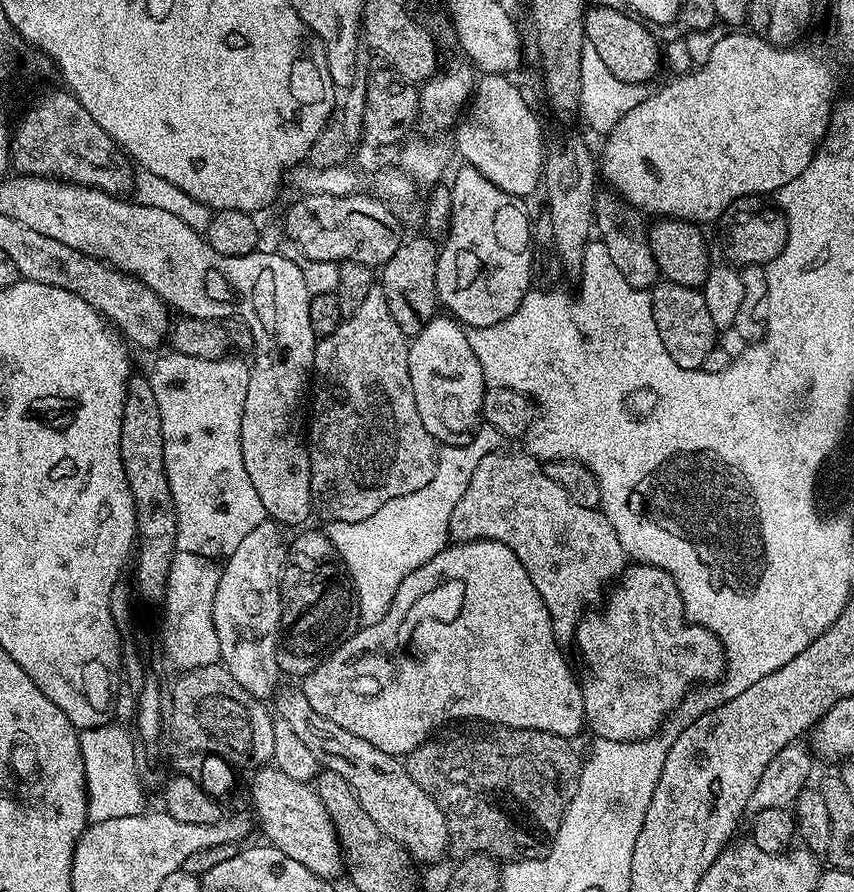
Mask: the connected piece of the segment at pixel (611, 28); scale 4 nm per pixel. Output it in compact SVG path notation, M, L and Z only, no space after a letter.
M589 7L584 13L584 39L598 50L598 58L606 62L606 70L610 70L614 78L627 84L647 85L648 80L655 78L660 64L662 68L662 48L656 45L653 29L644 20L624 12L616 8Z

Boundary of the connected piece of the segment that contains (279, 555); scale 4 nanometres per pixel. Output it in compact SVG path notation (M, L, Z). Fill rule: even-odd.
M271 518L264 519L246 539L238 545L238 550L223 561L218 582L218 594L214 594L214 630L218 634L219 663L255 700L264 702L275 697L276 689L281 687L282 673L278 662L280 643L280 575L288 562L289 541L284 540L285 529Z

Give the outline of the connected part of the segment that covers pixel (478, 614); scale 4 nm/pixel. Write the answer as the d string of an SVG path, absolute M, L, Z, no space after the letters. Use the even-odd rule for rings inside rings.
M466 540L452 542L444 547L426 566L418 566L414 574L410 574L398 586L398 594L394 594L394 602L382 614L379 622L357 627L356 631L346 642L342 642L330 655L320 661L320 665L303 677L302 687L306 694L306 702L322 718L330 718L330 722L342 726L342 730L350 730L358 738L366 738L370 746L378 746L386 754L397 758L407 757L422 741L429 739L443 724L451 720L485 720L488 726L501 724L507 728L525 728L526 730L546 730L550 734L558 734L569 738L576 738L581 731L585 731L584 703L580 680L572 673L568 660L564 657L565 649L554 634L554 626L550 614L546 610L546 602L542 602L542 594L538 594L538 586L530 582L530 574L526 574L526 566L518 562L518 554L510 550L502 542L493 540Z

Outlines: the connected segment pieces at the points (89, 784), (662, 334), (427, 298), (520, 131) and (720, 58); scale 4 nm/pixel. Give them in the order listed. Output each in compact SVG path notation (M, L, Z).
M117 722L101 728L85 728L79 733L80 753L84 763L84 790L88 793L88 819L93 824L110 818L130 818L145 811L145 785L139 780L134 764L133 733Z
M661 279L651 293L654 326L658 326L658 338L662 338L662 346L666 346L670 358L674 358L674 362L683 368L702 369L706 354L718 345L718 329L714 318L710 318L710 310L706 310L703 291Z
M427 234L419 235L413 240L408 238L401 242L398 250L394 250L394 258L390 258L390 262L386 262L378 272L378 287L386 294L386 306L390 306L390 314L393 315L394 322L398 322L400 329L409 338L418 335L438 312L436 294L436 263L440 257L438 244L433 237Z
M484 74L477 79L475 93L455 129L456 148L467 167L478 170L498 186L498 190L506 190L506 194L528 198L535 188L542 184L544 170L544 154L546 151L546 135L540 129L540 120L532 113L526 97L520 93L518 85L504 74Z
M736 30L733 36L724 36L712 49L708 52L708 57L704 60L704 65L699 68L699 66L693 67L691 70L677 75L676 80L672 80L669 84L664 84L656 93L645 95L645 98L642 102L638 102L638 106L634 106L634 110L630 110L624 117L618 121L616 125L613 126L612 131L607 133L603 137L604 140L604 149L601 152L598 152L598 172L601 177L604 176L608 179L607 187L611 191L620 193L620 199L624 200L628 204L632 205L633 208L639 210L641 213L647 214L649 212L652 215L652 218L667 218L670 220L690 220L694 224L699 224L701 226L707 225L707 220L712 220L712 222L719 221L720 216L724 212L726 206L730 206L730 202L734 202L738 198L743 196L759 196L763 197L764 192L769 192L769 194L775 194L779 192L782 186L786 186L786 182L794 182L794 178L798 178L798 174L802 174L802 170L806 170L806 166L810 166L810 162L814 158L816 149L820 147L824 142L824 136L828 133L828 121L832 119L832 110L834 107L834 99L832 100L832 95L836 92L836 76L832 73L832 68L823 60L820 56L815 56L810 49L804 48L805 46L793 46L790 48L777 48L774 44L769 44L767 42L762 42L756 36L747 36L746 33L740 32L744 30Z

